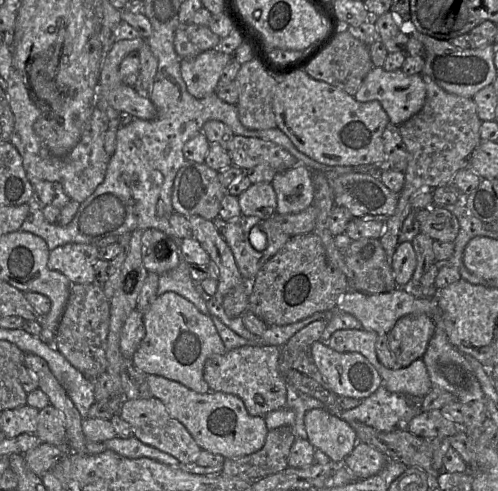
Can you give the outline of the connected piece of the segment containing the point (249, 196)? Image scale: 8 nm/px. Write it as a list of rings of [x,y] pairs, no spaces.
[[[261,182],[251,186],[238,196],[242,215],[274,215],[277,198],[271,183]]]

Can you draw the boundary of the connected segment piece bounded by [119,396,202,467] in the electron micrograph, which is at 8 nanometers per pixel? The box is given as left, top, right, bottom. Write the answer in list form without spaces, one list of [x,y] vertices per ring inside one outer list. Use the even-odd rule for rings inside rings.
[[[151,396],[147,399],[123,400],[119,414],[130,424],[134,436],[142,443],[174,456],[183,467],[194,465],[202,449],[185,426],[170,415],[159,399]]]

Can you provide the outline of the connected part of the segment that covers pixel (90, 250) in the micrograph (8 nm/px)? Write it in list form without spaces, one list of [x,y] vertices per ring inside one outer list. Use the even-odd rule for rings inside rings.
[[[68,243],[50,251],[47,265],[65,275],[72,284],[90,284],[97,281],[93,266],[98,251],[95,244]]]

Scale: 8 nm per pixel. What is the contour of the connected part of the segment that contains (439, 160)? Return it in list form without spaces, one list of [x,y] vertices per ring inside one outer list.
[[[421,73],[426,85],[427,96],[422,109],[399,126],[399,133],[408,152],[408,165],[404,172],[405,184],[398,195],[396,210],[384,221],[384,230],[379,240],[389,259],[397,245],[402,223],[413,210],[411,198],[421,190],[433,190],[451,184],[453,175],[460,169],[469,167],[473,151],[481,142],[482,121],[477,115],[473,98],[450,94],[439,87],[429,76]]]

